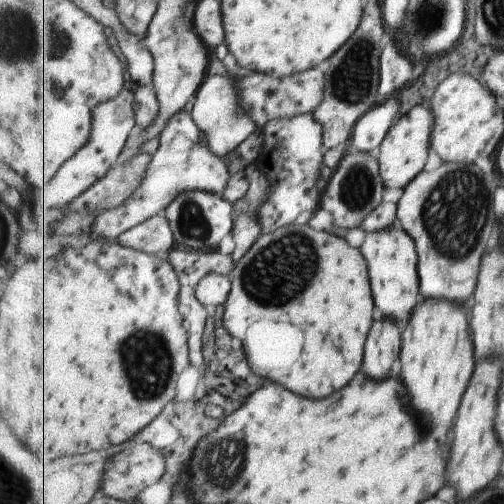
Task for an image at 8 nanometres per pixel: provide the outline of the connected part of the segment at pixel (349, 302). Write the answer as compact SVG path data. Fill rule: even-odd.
M292 224L281 228L281 230L273 231L273 234L262 234L253 245L253 248L236 263L236 267L231 272L231 278L232 290L226 302L224 327L231 337L240 339L252 369L256 373L265 378L269 376L271 380L283 384L285 388L289 388L289 390L293 390L293 392L297 392L301 396L307 396L307 398L331 396L333 392L341 390L343 386L347 386L355 378L355 374L363 366L365 344L361 344L361 342L367 342L367 336L369 336L371 326L373 326L373 308L375 308L375 297L368 260L360 248L349 246L347 240L339 238L339 236L333 236L329 232L317 232L317 230L305 224Z

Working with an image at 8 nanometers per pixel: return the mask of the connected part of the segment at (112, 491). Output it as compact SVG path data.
M139 443L134 446L128 446L125 450L117 452L109 462L107 462L107 470L105 470L105 478L101 484L101 492L105 496L114 499L129 500L135 498L137 492L145 490L147 486L157 484L167 471L165 462L165 453L162 449L155 448L148 443Z

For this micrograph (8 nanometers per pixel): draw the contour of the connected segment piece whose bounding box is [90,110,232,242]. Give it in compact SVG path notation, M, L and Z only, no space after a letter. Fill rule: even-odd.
M181 110L177 116L173 116L173 120L167 122L165 128L167 130L163 130L162 136L158 136L159 140L162 140L159 152L152 159L152 164L149 164L141 187L119 208L111 208L99 214L95 218L97 222L91 226L90 236L117 242L119 236L126 230L135 228L166 211L169 204L183 192L201 190L201 192L223 195L232 175L229 174L227 165L223 164L221 156L217 156L208 144L203 144L201 140L203 132L197 127L192 115L187 110Z

